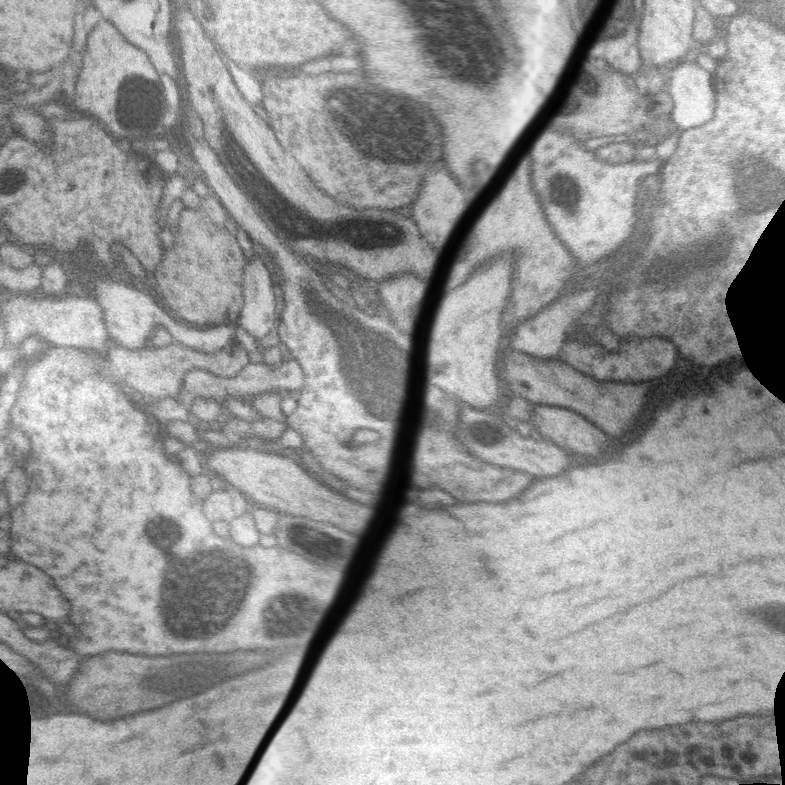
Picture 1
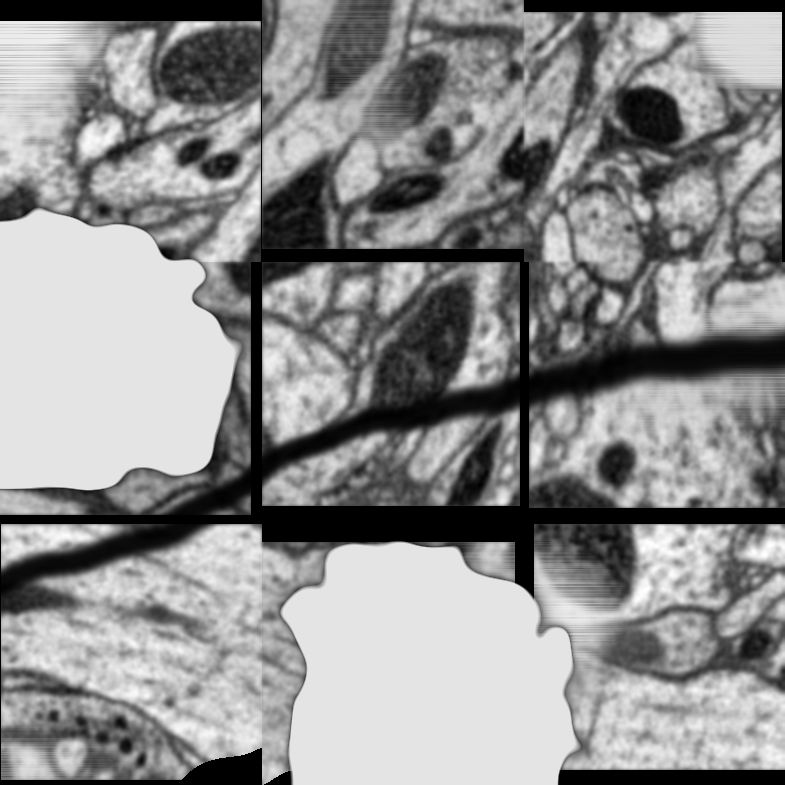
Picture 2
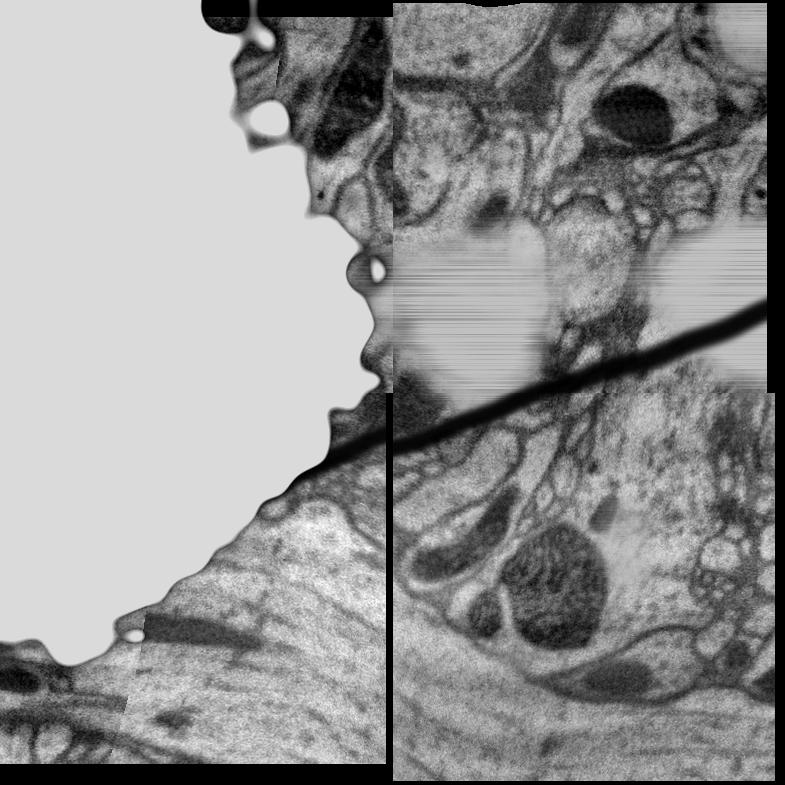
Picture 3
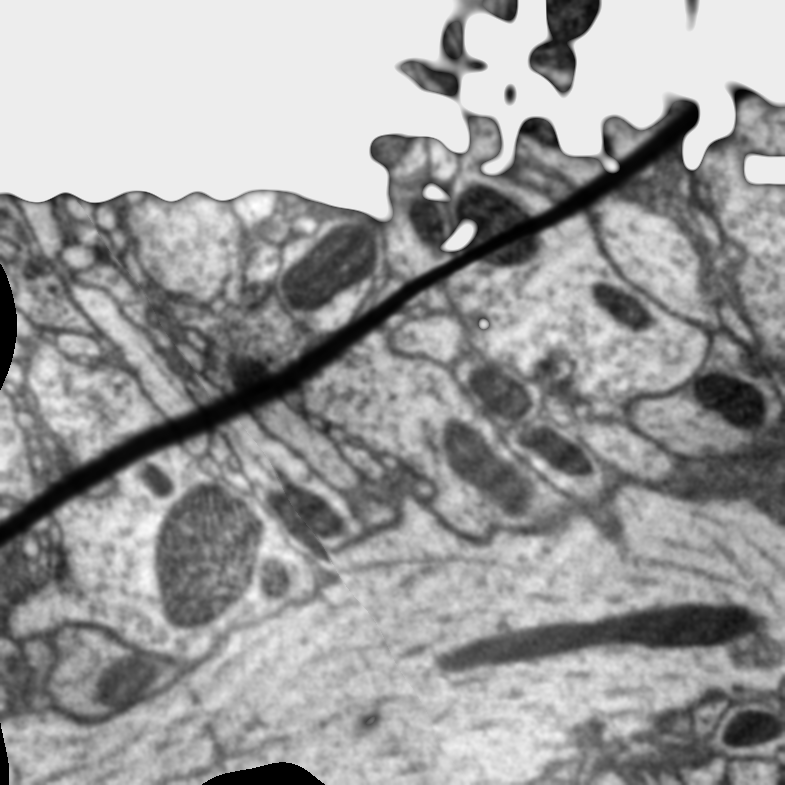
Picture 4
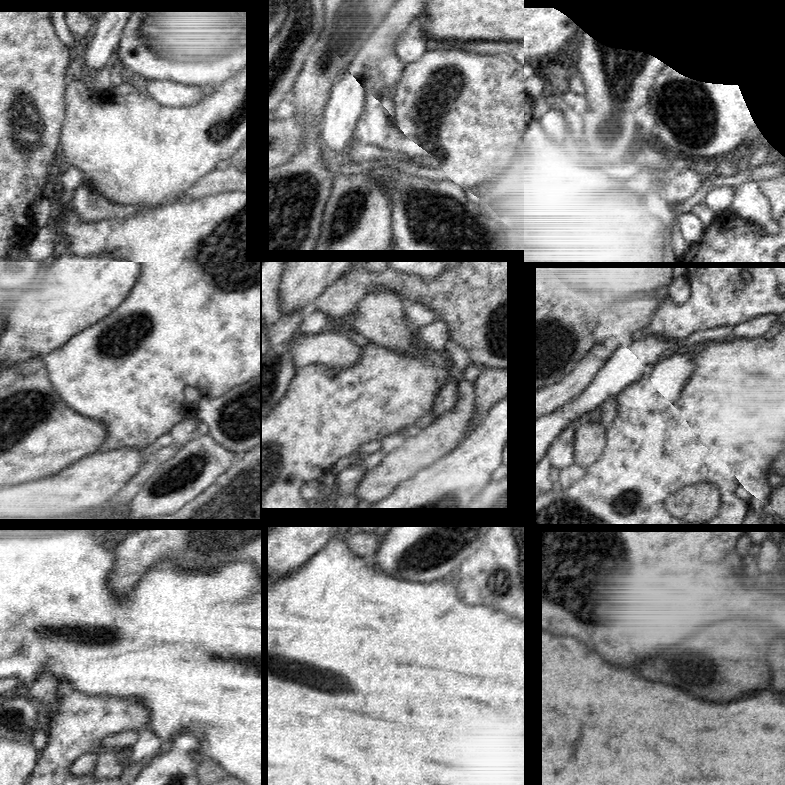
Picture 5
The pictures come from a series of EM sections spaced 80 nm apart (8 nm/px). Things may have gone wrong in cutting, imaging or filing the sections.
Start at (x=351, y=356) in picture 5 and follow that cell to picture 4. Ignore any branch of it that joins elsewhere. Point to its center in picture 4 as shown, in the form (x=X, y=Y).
(x=442, y=337)

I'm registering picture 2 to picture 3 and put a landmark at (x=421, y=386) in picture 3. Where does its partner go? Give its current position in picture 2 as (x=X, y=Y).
(x=451, y=332)

